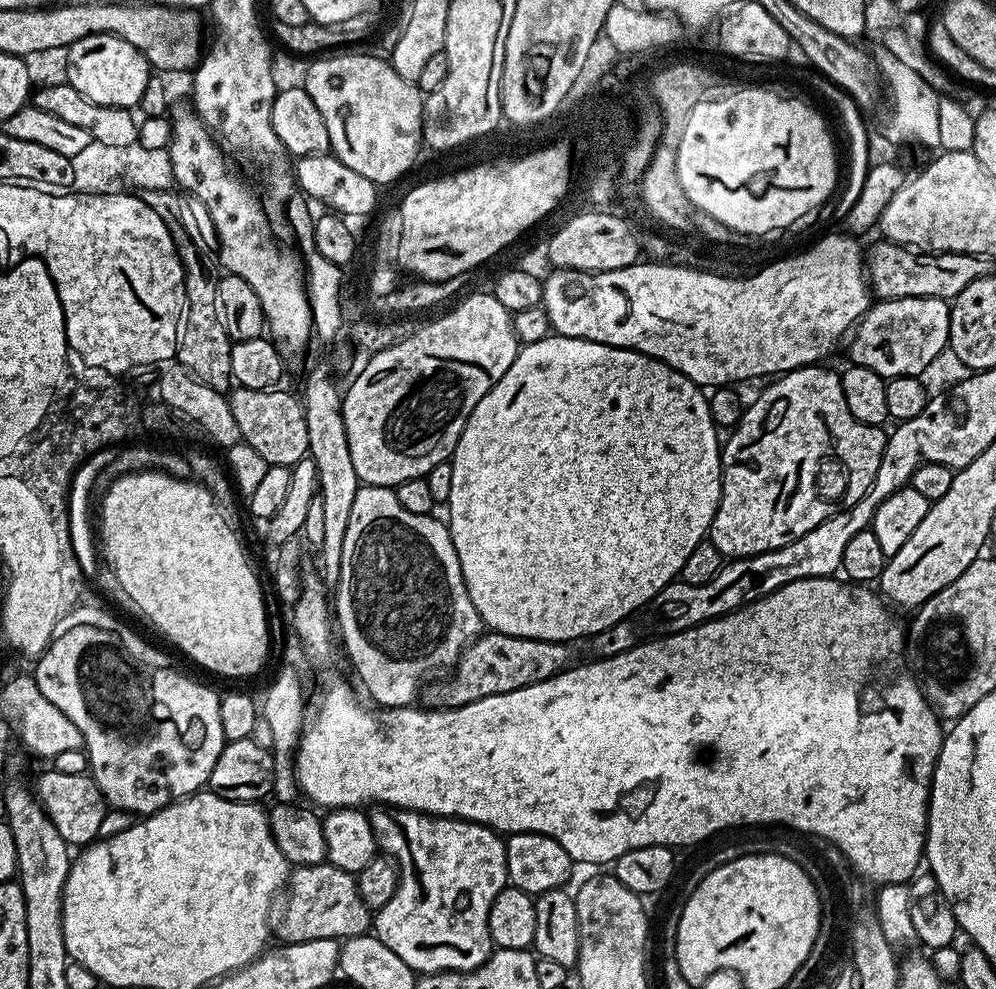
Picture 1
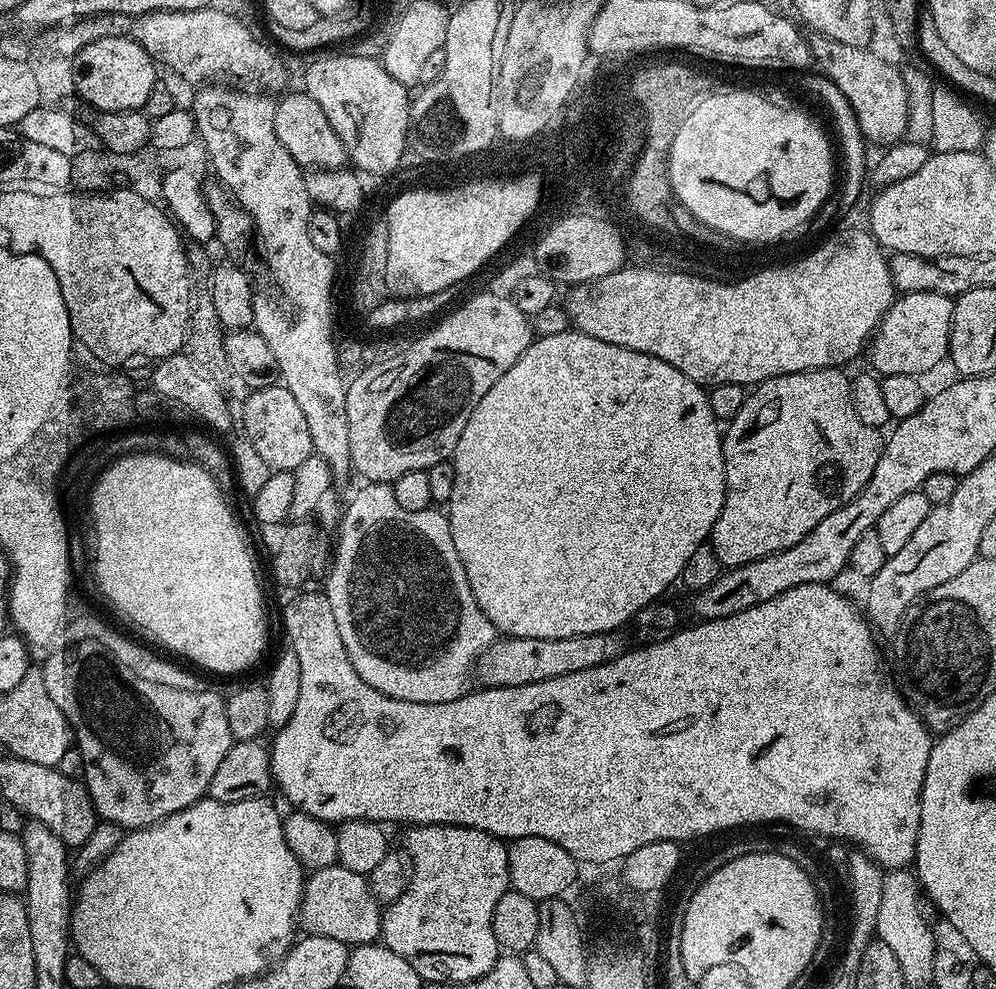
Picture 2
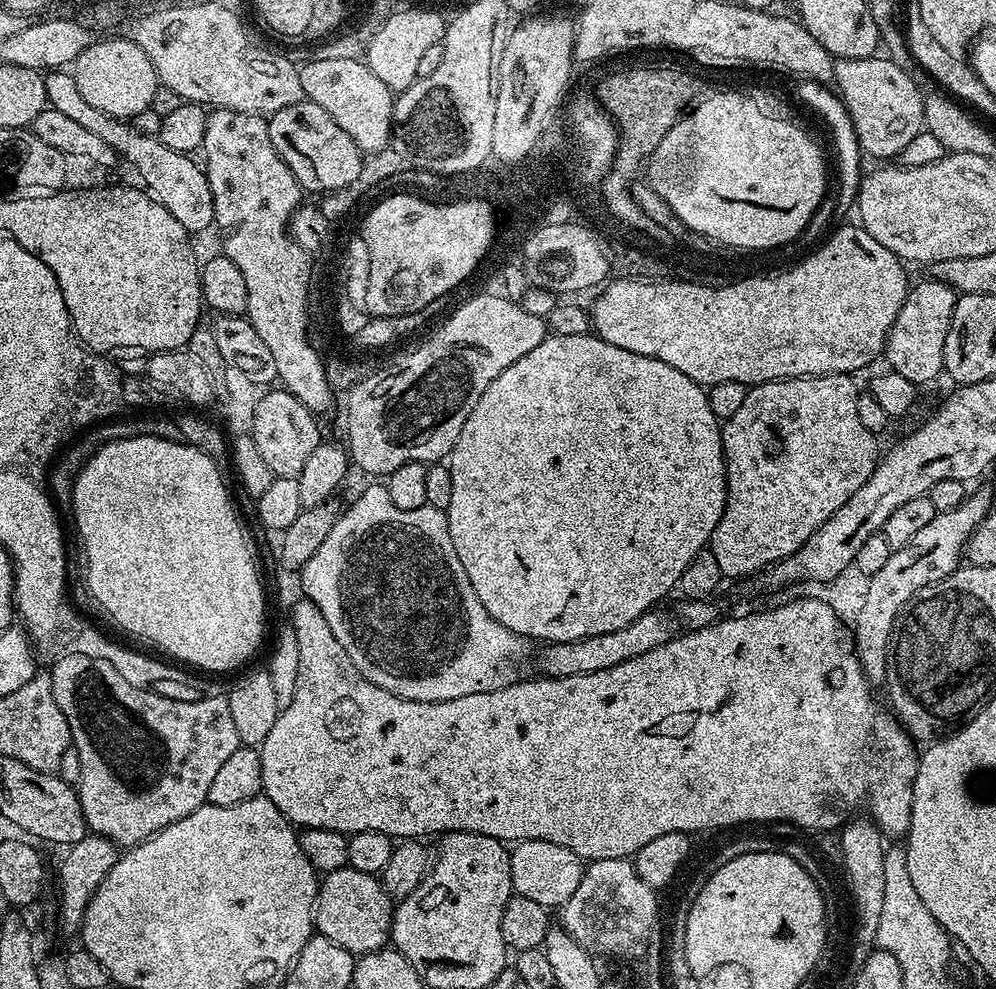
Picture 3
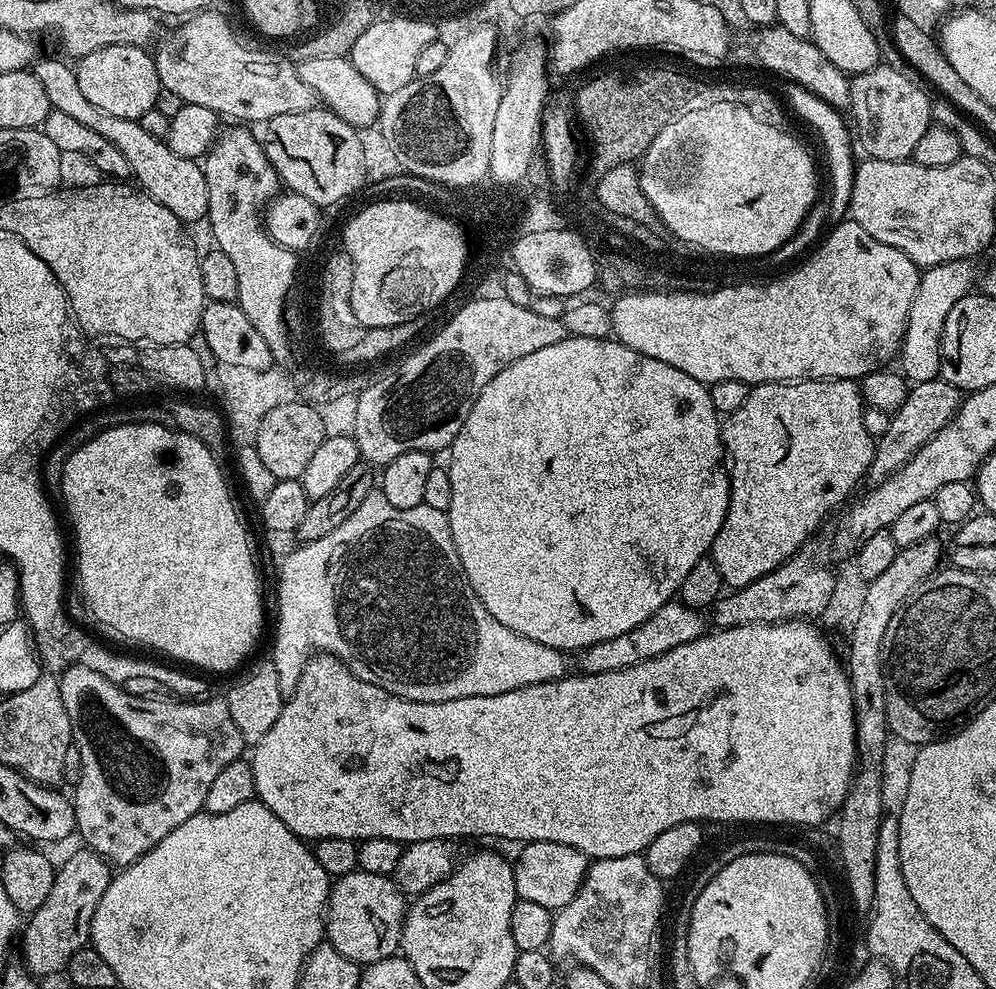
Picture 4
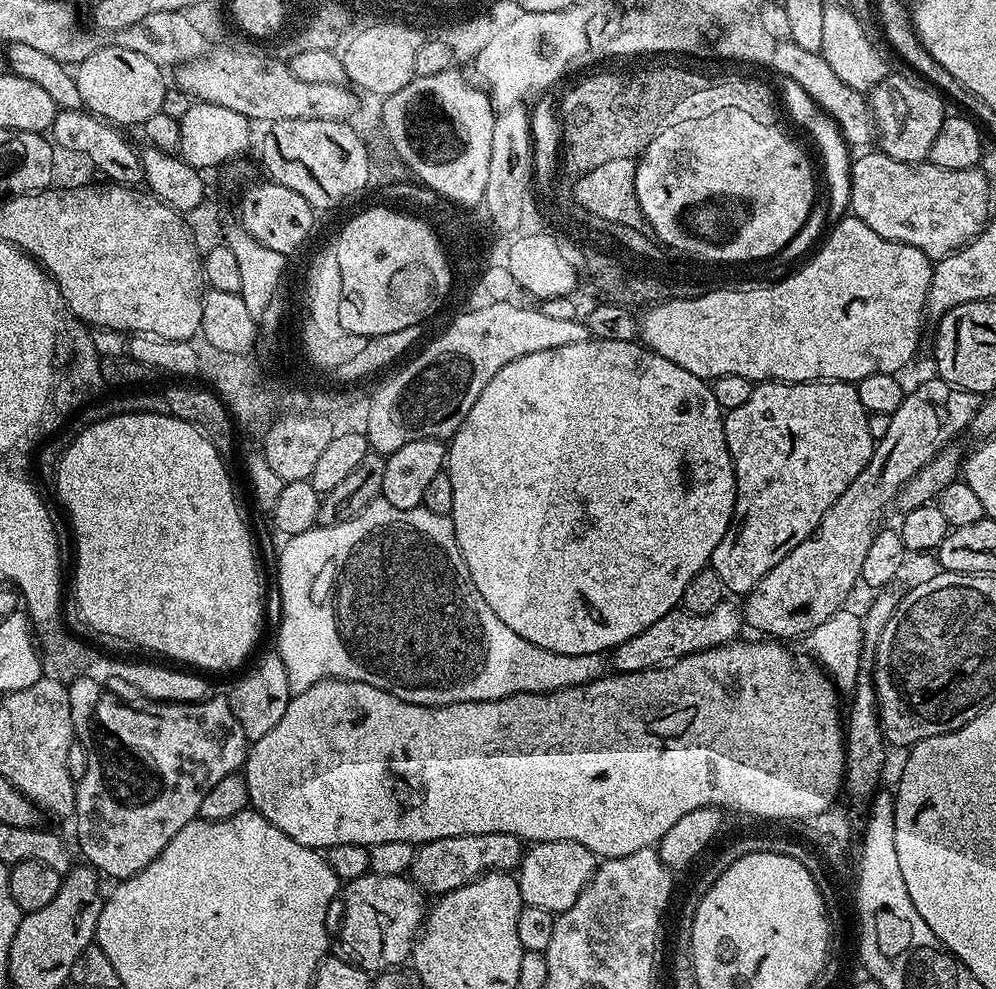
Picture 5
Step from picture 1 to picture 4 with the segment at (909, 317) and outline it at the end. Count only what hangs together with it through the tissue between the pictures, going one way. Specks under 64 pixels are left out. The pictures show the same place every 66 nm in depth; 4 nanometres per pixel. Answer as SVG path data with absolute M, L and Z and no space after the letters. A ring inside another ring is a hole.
M971 259L951 260L921 271L920 285L910 306L904 342L898 353L898 364L901 364L899 367L909 381L921 384L940 376L940 339L946 326L946 314L954 310L954 302L973 291L978 280L978 272L972 269L972 264Z

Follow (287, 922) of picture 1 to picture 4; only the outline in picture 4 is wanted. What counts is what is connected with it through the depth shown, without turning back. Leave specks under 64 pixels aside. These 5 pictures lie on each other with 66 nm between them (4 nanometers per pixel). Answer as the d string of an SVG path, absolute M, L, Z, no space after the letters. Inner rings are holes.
M355 871L331 885L326 909L326 940L346 958L367 966L400 952L406 897L392 876Z

